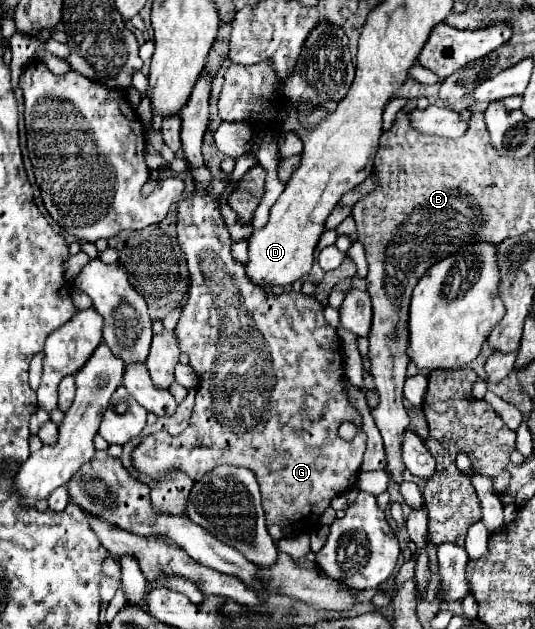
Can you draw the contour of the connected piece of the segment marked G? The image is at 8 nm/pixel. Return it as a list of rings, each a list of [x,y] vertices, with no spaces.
[[[207,71],[201,73],[193,93],[191,93],[191,99],[187,101],[187,105],[181,109],[179,117],[183,121],[183,127],[181,127],[181,141],[183,141],[183,153],[185,153],[185,159],[189,161],[191,165],[191,175],[195,177],[197,181],[197,189],[199,187],[205,187],[207,189],[207,197],[201,195],[201,191],[195,191],[191,197],[187,199],[181,199],[179,205],[177,205],[177,239],[179,239],[179,245],[181,249],[185,251],[187,255],[187,265],[189,265],[189,279],[191,279],[191,287],[189,287],[189,297],[187,297],[187,305],[183,307],[181,311],[181,317],[177,321],[177,327],[175,327],[175,337],[177,337],[177,343],[179,343],[179,349],[181,353],[187,353],[189,355],[189,365],[199,373],[199,387],[197,387],[197,399],[195,399],[195,409],[193,409],[193,415],[191,415],[191,423],[189,427],[177,435],[177,437],[171,437],[165,433],[165,431],[157,431],[157,433],[151,433],[147,435],[131,453],[131,461],[133,461],[133,467],[147,475],[147,477],[165,477],[167,473],[173,473],[173,471],[181,471],[185,473],[187,477],[191,477],[193,481],[199,481],[205,473],[209,473],[211,469],[219,467],[219,465],[233,465],[233,467],[247,467],[253,471],[259,487],[261,487],[261,497],[263,497],[263,509],[265,509],[265,519],[267,519],[267,529],[269,529],[269,535],[273,537],[273,541],[279,541],[281,537],[287,537],[287,535],[295,535],[295,533],[309,533],[313,527],[317,527],[319,523],[319,517],[323,515],[323,511],[329,507],[329,501],[339,495],[339,493],[347,493],[349,489],[355,487],[357,483],[357,475],[359,475],[359,469],[361,469],[361,461],[363,461],[363,453],[365,453],[365,443],[367,443],[367,435],[363,435],[361,431],[357,433],[357,437],[353,441],[345,441],[337,435],[337,429],[343,421],[351,421],[355,423],[357,427],[361,425],[361,417],[359,413],[355,411],[355,407],[349,403],[347,395],[345,395],[345,383],[343,383],[343,355],[341,355],[341,347],[339,347],[339,337],[337,337],[337,331],[325,321],[323,317],[323,305],[315,299],[315,297],[309,297],[309,295],[303,295],[303,293],[281,293],[277,297],[269,297],[267,291],[263,289],[255,289],[251,285],[251,281],[247,281],[247,277],[243,277],[243,263],[235,261],[231,257],[231,237],[229,237],[229,231],[217,211],[217,199],[213,195],[209,195],[209,183],[211,183],[211,173],[207,171],[207,165],[203,161],[203,155],[201,155],[201,141],[203,141],[203,135],[207,131],[207,123],[209,123],[209,91],[211,91],[211,75]]]

